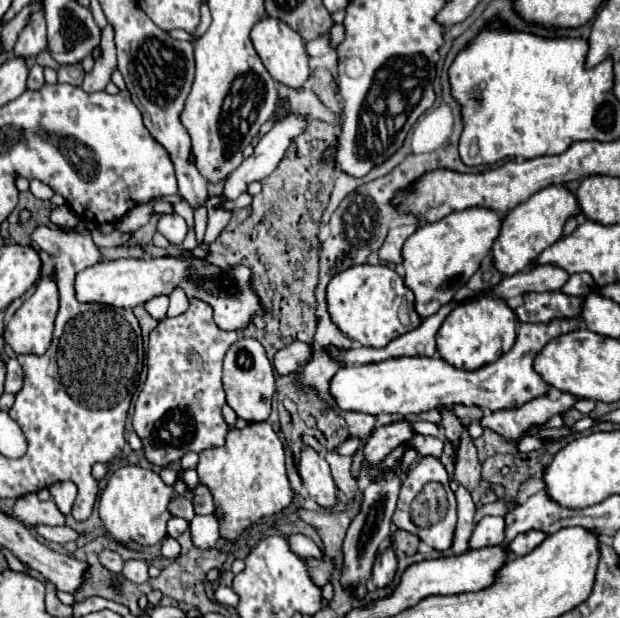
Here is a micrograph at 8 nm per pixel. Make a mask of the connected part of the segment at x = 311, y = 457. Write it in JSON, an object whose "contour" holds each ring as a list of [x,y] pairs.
{"contour":[[[305,446],[297,460],[297,470],[311,500],[323,508],[333,508],[337,504],[337,486],[333,482],[329,464],[323,456],[319,456],[319,452]]]}

